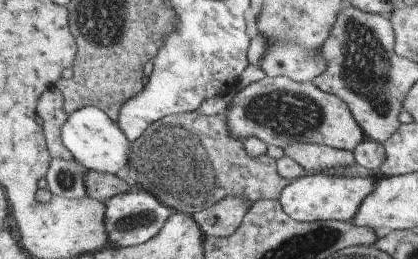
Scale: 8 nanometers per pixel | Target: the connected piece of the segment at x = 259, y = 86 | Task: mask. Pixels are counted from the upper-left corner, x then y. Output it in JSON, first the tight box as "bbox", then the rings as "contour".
{"bbox":[226,76,366,151],"contour":[[[266,76],[239,89],[226,112],[228,127],[236,138],[260,137],[268,145],[280,148],[308,142],[353,151],[366,139],[351,108],[340,97],[320,90],[312,81],[299,83],[287,76]]]}

